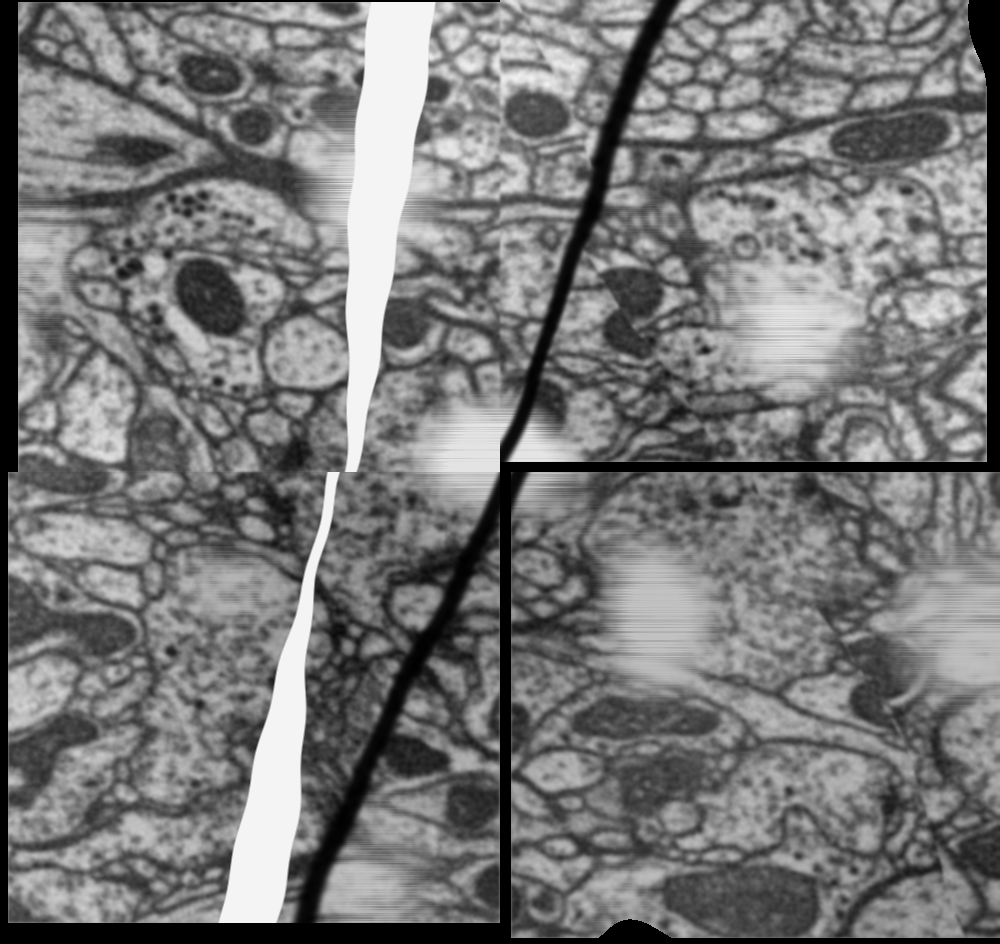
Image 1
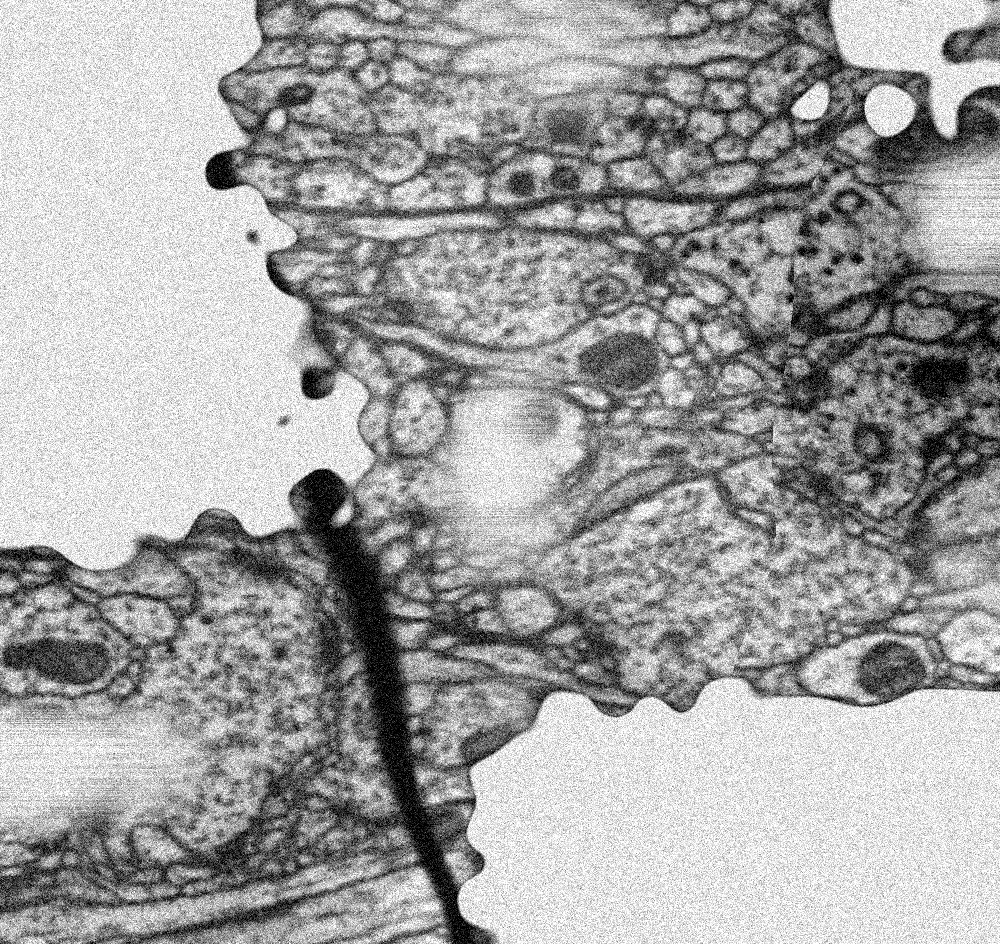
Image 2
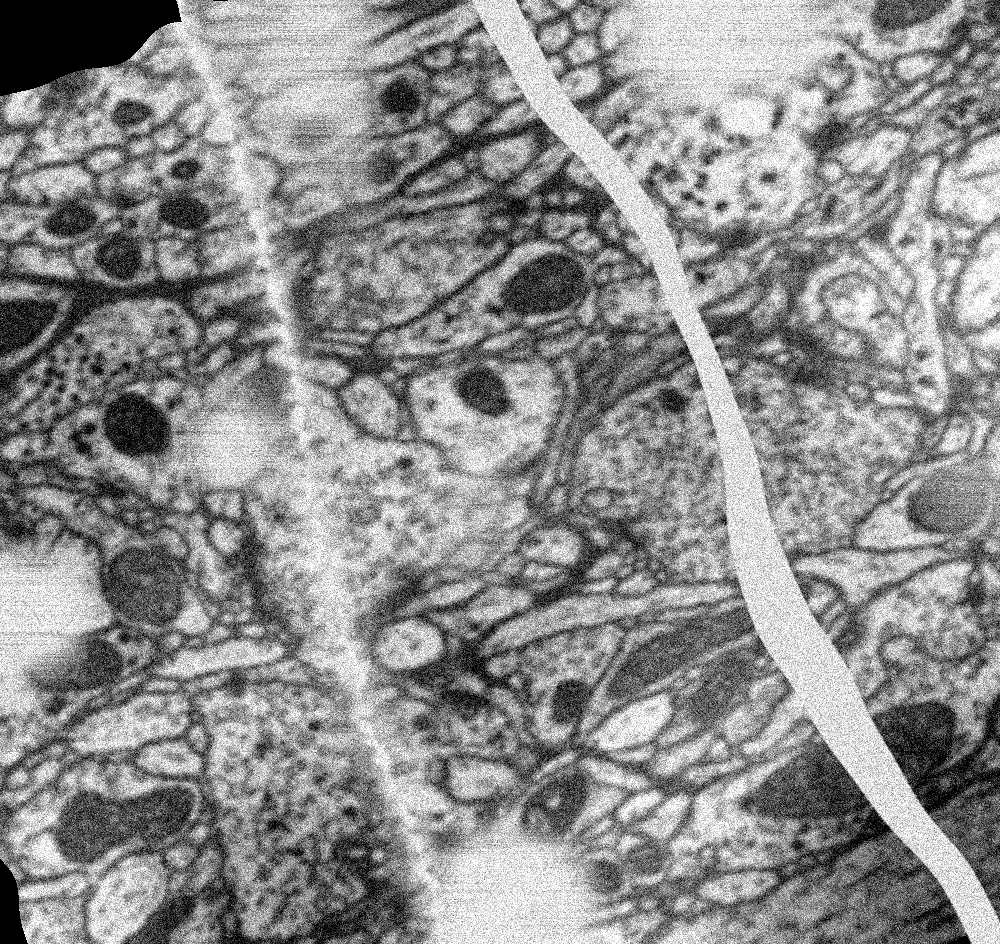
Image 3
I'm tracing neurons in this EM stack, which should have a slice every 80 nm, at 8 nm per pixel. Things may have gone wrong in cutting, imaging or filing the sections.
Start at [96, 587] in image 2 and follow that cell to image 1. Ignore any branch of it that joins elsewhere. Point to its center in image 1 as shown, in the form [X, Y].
[64, 536]

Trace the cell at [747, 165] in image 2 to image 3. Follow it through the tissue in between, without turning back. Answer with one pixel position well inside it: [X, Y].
[575, 85]

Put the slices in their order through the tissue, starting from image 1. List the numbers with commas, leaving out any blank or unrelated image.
1, 3, 2

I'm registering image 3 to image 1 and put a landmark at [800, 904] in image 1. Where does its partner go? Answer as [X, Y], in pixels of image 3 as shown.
[928, 733]

